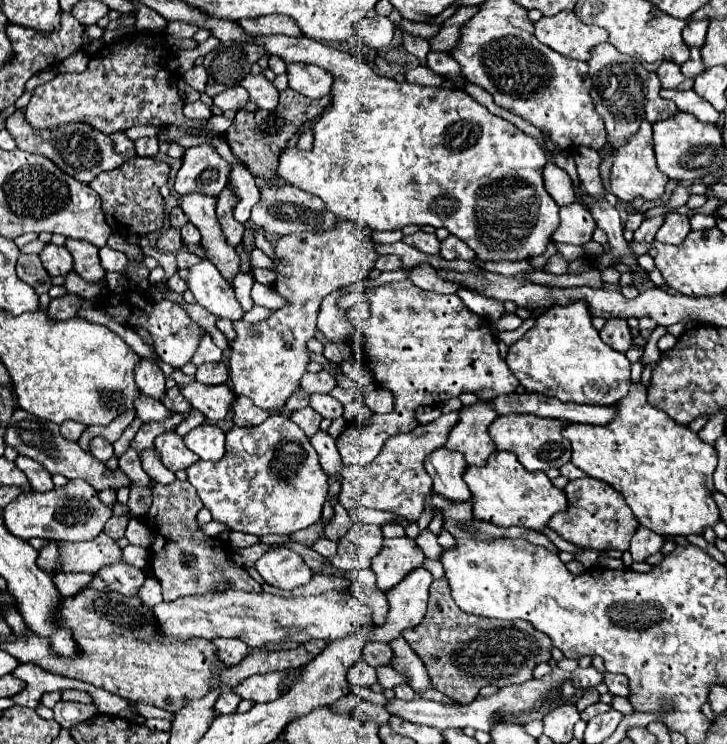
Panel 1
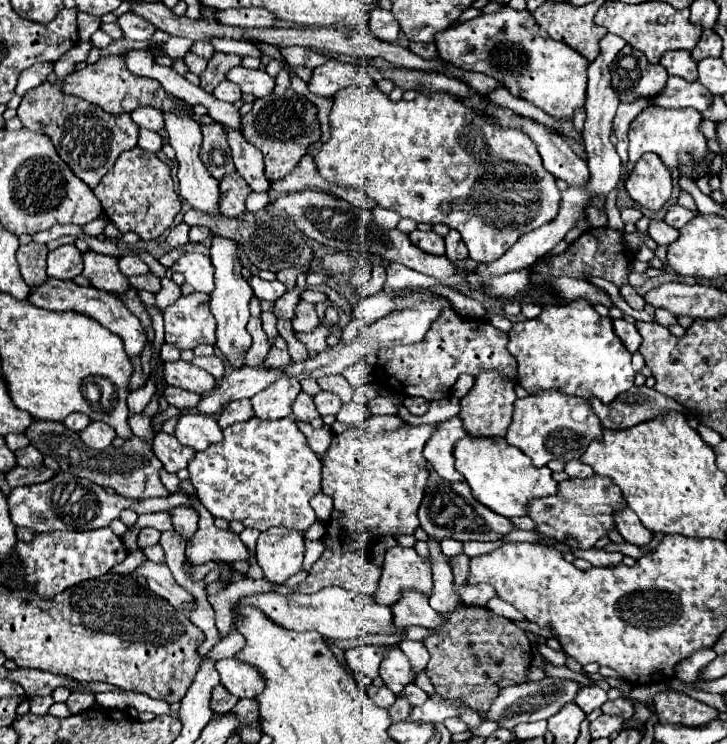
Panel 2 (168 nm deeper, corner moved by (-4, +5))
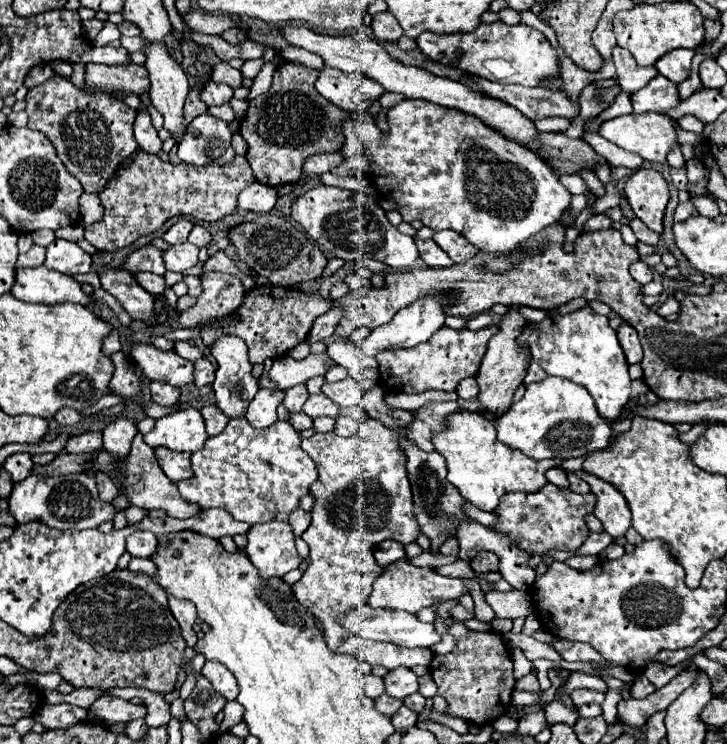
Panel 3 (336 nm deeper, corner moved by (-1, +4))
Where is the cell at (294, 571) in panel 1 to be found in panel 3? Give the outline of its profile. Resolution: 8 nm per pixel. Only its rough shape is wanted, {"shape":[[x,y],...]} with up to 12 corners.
{"shape":[[286,521],[256,523],[244,551],[264,579],[302,563]]}

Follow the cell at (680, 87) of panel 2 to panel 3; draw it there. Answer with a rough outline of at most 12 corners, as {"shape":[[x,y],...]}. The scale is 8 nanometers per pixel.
{"shape":[[656,75],[632,93],[634,113],[664,113],[680,103],[676,85]]}

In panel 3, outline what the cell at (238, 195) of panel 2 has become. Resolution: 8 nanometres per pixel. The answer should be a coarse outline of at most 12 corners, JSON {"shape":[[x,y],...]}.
{"shape":[[136,153],[86,227],[98,251],[128,247],[176,215],[218,221],[256,179],[228,165]]}

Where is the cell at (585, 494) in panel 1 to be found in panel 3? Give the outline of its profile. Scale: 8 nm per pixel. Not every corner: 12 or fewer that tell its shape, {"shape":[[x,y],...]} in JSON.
{"shape":[[506,493],[494,531],[528,555],[576,551],[596,497]]}

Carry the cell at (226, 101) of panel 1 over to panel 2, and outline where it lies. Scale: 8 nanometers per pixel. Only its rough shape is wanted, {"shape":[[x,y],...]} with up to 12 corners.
{"shape":[[231,80],[223,82],[213,90],[223,102],[237,102],[241,88]]}

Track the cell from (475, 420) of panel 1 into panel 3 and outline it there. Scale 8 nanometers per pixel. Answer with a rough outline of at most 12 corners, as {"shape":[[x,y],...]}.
{"shape":[[510,309],[476,375],[482,411],[500,417],[526,377],[518,341],[528,321]]}

